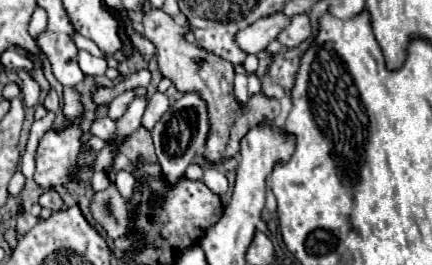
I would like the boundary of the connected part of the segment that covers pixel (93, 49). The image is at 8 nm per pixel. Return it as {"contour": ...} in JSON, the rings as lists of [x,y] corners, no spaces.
{"contour":[[[73,32],[73,34],[71,34],[71,38],[73,38],[73,42],[75,42],[75,46],[77,46],[79,50],[87,50],[87,52],[91,52],[93,56],[105,59],[105,54],[103,54],[103,52],[95,46],[95,42],[91,42],[89,38],[85,38],[85,36],[77,34],[77,32]]]}

